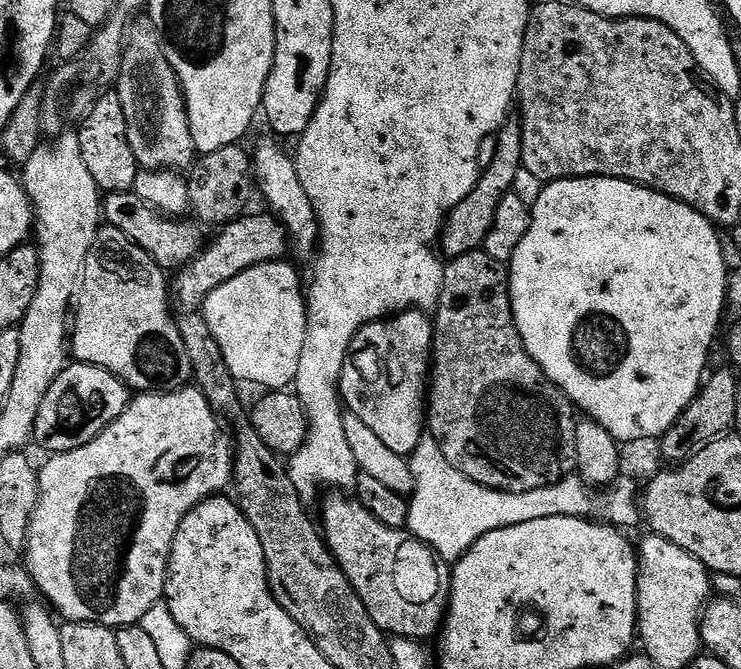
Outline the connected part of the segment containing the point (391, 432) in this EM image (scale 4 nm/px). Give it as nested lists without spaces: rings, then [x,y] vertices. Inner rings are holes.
[[[409,310],[361,328],[350,342],[340,371],[338,396],[351,415],[362,418],[394,454],[408,458],[426,435],[426,393],[429,391],[432,362],[433,321],[419,310]]]

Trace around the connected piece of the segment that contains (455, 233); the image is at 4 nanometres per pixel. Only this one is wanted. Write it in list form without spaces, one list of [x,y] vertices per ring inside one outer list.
[[[519,119],[505,120],[494,137],[494,143],[496,148],[491,149],[490,162],[483,165],[476,183],[469,192],[464,193],[462,202],[458,202],[458,206],[454,206],[454,210],[444,219],[438,237],[438,248],[445,257],[453,258],[483,249],[486,234],[490,234],[490,226],[494,224],[498,202],[502,202],[502,198],[506,198],[506,194],[517,187],[516,179],[522,176],[522,134]]]

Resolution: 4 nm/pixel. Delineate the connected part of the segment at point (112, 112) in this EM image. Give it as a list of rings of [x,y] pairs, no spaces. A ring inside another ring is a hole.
[[[115,90],[98,98],[90,114],[79,125],[78,135],[86,170],[90,170],[90,178],[94,178],[101,193],[130,192],[135,189],[138,165],[126,134],[126,114],[122,114],[122,102]]]

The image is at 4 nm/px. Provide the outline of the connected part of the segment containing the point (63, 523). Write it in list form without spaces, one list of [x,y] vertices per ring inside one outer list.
[[[185,386],[183,388],[177,388],[175,392],[146,392],[137,395],[135,398],[129,399],[128,409],[120,415],[110,426],[106,426],[106,430],[102,430],[102,434],[98,434],[98,438],[94,438],[90,442],[86,442],[86,446],[78,446],[78,450],[70,450],[69,452],[58,452],[47,457],[48,461],[45,462],[44,468],[39,469],[38,475],[40,478],[40,497],[36,503],[36,509],[32,511],[32,517],[30,518],[30,524],[28,526],[28,540],[25,542],[22,549],[22,564],[27,568],[30,578],[36,584],[36,591],[41,597],[45,596],[49,600],[47,603],[54,609],[57,617],[63,618],[65,621],[73,624],[101,624],[110,629],[126,628],[129,626],[139,625],[140,619],[146,614],[146,610],[150,610],[150,606],[161,603],[164,600],[164,583],[166,582],[166,574],[168,573],[168,555],[172,553],[172,543],[174,538],[178,534],[178,526],[182,522],[182,518],[186,518],[186,514],[190,514],[190,510],[194,506],[198,506],[203,500],[207,500],[210,496],[223,493],[224,487],[233,483],[232,479],[232,466],[234,463],[234,440],[231,435],[227,436],[224,433],[221,417],[210,406],[208,399],[201,394],[200,389],[195,386]]]

